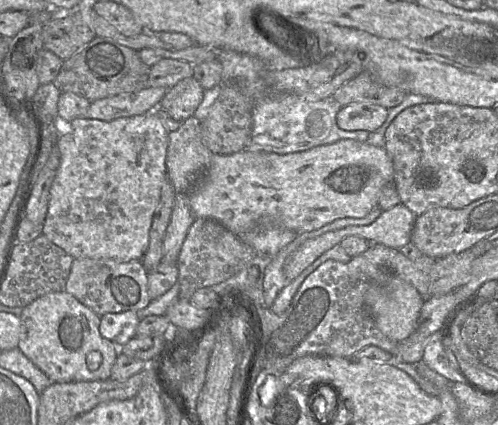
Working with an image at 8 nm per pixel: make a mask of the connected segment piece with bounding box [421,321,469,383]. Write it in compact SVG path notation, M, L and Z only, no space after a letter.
M449 321L440 331L429 337L421 361L430 369L445 377L450 383L469 383L458 370L458 362L449 348L451 327Z

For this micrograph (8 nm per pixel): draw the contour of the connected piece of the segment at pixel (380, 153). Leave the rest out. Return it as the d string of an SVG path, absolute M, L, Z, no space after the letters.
M342 139L331 144L313 147L311 149L289 154L276 154L264 151L241 150L230 155L213 154L203 180L191 191L189 205L196 218L211 218L222 224L237 237L245 233L267 231L274 228L288 229L296 234L316 230L334 220L341 218L362 218L378 205L378 198L382 188L394 182L394 168L385 147L378 147L368 142L352 139Z

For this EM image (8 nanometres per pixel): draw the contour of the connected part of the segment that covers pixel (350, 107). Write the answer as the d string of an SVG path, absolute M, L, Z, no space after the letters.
M350 103L337 113L337 124L343 130L376 131L385 122L388 109L381 105Z

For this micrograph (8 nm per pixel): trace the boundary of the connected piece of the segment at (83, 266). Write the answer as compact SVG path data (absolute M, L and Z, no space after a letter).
M73 259L64 291L74 296L99 317L107 313L138 312L151 301L147 273L141 260L119 262L113 259Z

